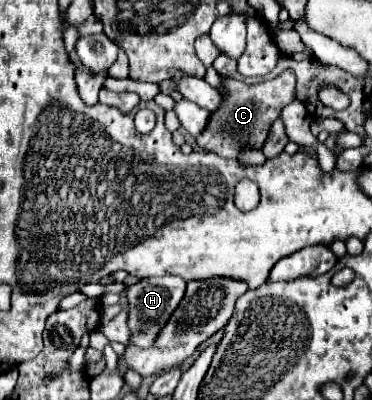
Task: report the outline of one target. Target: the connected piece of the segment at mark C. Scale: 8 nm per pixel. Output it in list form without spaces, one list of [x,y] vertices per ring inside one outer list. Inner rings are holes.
[[[286,70],[276,80],[268,80],[256,86],[248,86],[238,80],[224,80],[228,96],[224,96],[224,104],[218,112],[212,114],[206,130],[196,138],[196,144],[206,152],[214,152],[222,158],[238,158],[244,146],[262,148],[268,138],[270,124],[280,116],[280,110],[294,100],[296,78],[290,70]]]

